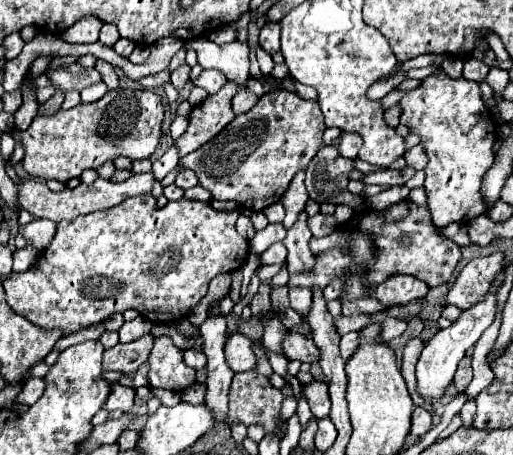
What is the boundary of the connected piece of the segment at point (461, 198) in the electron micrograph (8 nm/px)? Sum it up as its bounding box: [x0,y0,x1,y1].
[399,64,497,224]

